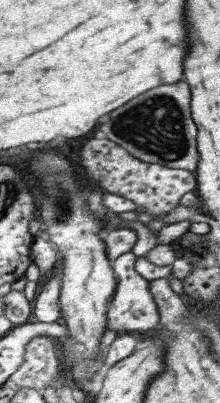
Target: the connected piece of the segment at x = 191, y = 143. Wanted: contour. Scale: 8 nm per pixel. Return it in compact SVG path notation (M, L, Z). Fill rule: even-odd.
M185 81L158 85L133 97L117 111L111 111L107 115L107 121L101 123L99 129L109 141L120 145L139 161L194 172L198 159L195 149L195 125L189 117L189 97L191 95Z

